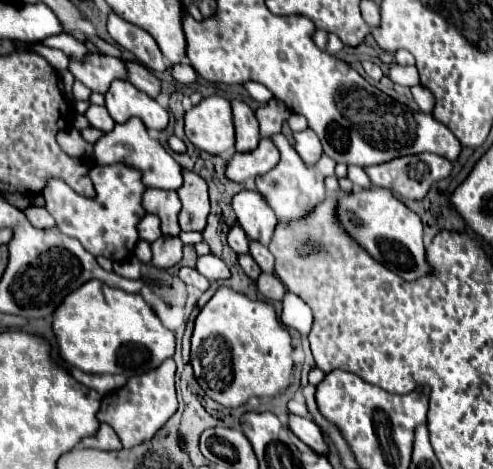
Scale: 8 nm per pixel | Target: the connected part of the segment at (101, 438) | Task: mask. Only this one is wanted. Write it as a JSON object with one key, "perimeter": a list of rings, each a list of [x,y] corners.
{"perimeter":[[[101,424],[95,436],[89,436],[89,438],[81,440],[81,446],[97,448],[97,450],[119,450],[121,442],[119,442],[115,430],[109,424]]]}

